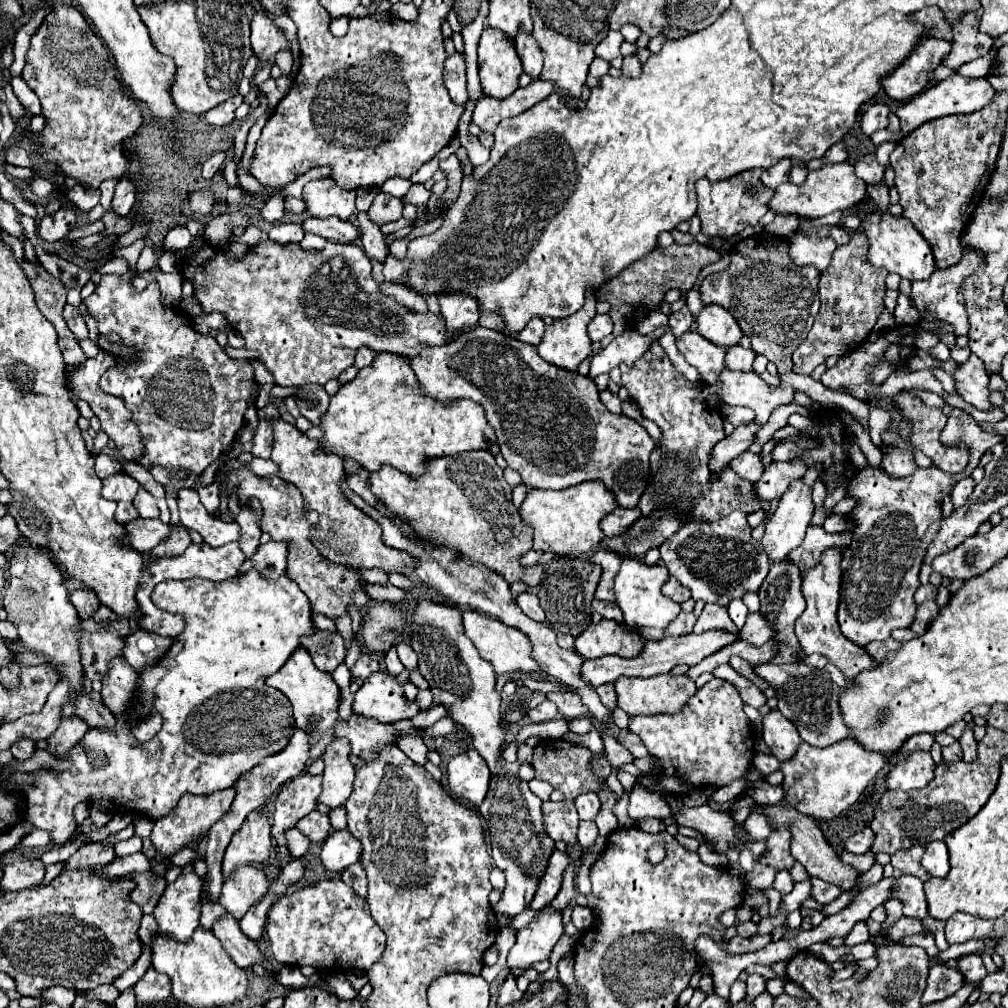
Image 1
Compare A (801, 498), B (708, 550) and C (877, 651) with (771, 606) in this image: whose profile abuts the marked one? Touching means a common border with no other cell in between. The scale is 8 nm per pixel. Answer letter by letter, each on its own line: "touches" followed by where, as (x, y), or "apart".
A: touches (779, 560)
B: touches (765, 577)
C: apart

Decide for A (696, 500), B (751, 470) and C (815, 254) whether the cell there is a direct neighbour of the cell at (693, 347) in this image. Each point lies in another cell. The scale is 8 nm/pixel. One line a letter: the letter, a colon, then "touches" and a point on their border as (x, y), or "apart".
A: touches (716, 379)
B: apart
C: apart

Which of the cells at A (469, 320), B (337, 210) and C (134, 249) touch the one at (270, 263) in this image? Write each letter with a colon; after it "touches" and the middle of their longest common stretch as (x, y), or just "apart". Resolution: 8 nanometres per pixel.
A: touches (445, 324)
B: apart
C: apart

